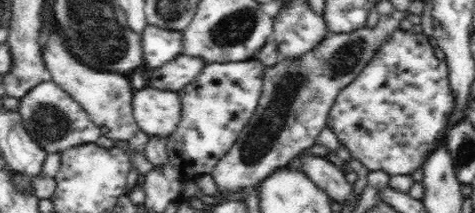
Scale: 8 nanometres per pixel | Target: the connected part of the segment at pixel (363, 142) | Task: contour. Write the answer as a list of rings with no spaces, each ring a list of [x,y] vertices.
[[[399,30],[393,32],[391,38],[385,40],[381,44],[376,55],[369,60],[369,64],[361,70],[357,78],[351,84],[345,86],[337,95],[333,108],[330,108],[329,114],[326,118],[326,126],[329,127],[337,136],[338,142],[345,146],[345,152],[349,152],[353,160],[359,160],[370,171],[382,171],[389,176],[395,174],[409,174],[411,175],[418,169],[422,169],[424,163],[428,160],[428,156],[432,154],[433,150],[441,144],[441,140],[446,136],[449,127],[449,120],[452,118],[453,108],[456,106],[456,96],[453,95],[452,85],[449,84],[449,67],[445,59],[440,60],[435,55],[435,44],[431,39],[428,39],[424,34],[414,34],[412,31]]]

